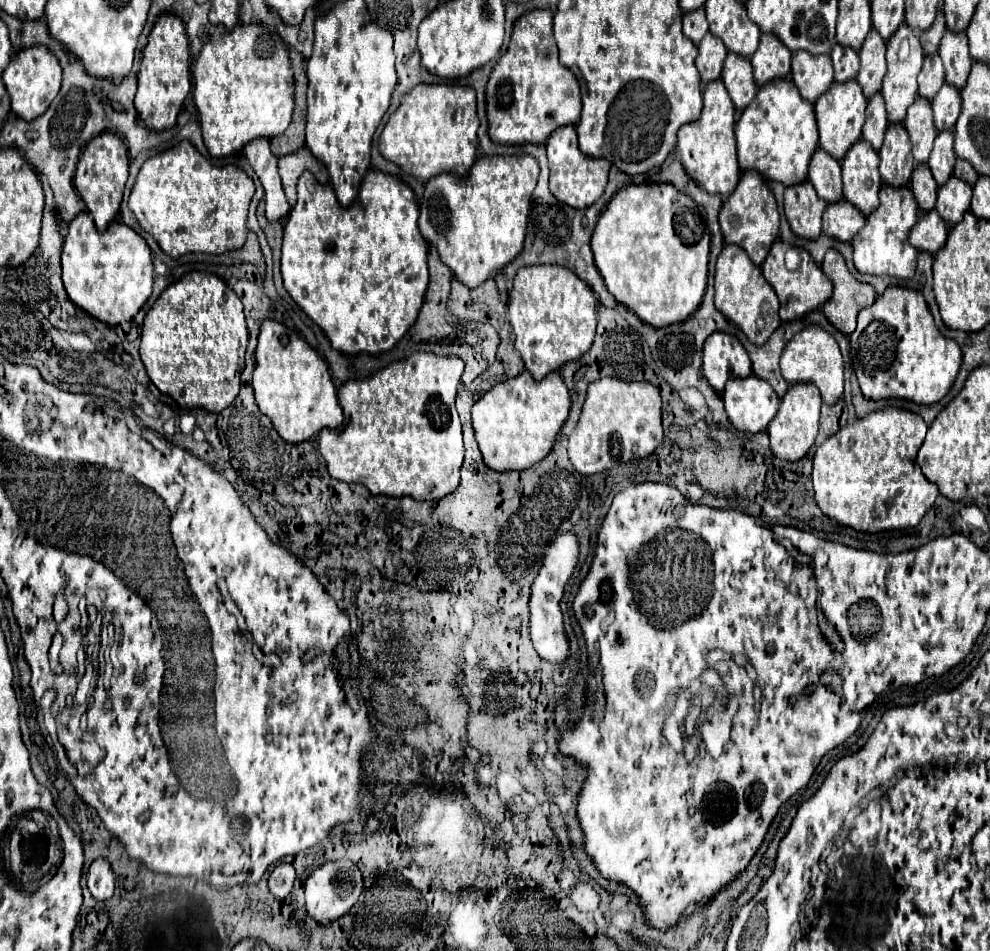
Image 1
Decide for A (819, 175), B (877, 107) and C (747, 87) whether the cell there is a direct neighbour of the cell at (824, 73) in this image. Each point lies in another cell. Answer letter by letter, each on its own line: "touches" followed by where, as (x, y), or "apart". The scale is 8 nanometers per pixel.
A: apart
B: apart
C: apart

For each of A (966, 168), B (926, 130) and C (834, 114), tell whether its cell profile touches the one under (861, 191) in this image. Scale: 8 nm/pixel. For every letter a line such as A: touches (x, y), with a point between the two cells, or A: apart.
A: apart
B: apart
C: touches (849, 148)

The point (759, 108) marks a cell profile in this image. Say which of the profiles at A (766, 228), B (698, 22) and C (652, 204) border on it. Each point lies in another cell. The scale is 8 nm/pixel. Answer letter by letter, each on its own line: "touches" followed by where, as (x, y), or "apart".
A: touches (757, 172)
B: apart
C: apart

